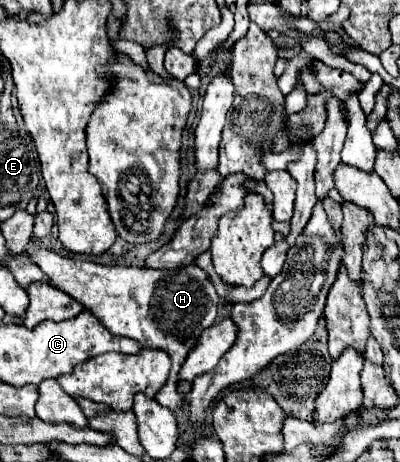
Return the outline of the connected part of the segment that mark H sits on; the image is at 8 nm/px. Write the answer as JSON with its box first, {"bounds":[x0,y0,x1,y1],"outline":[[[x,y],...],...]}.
{"bounds":[25,240,219,410],"outline":[[[31,240],[25,248],[29,260],[37,264],[45,276],[47,284],[63,290],[77,302],[81,302],[87,310],[91,310],[103,326],[117,336],[129,336],[137,340],[141,346],[161,348],[171,356],[171,374],[167,384],[157,392],[155,400],[161,406],[177,410],[183,406],[185,396],[177,392],[177,374],[187,358],[187,352],[195,346],[199,332],[215,324],[219,310],[219,294],[215,292],[213,282],[207,272],[197,264],[181,266],[177,270],[153,270],[139,266],[103,266],[89,260],[65,258],[35,240]]]}

